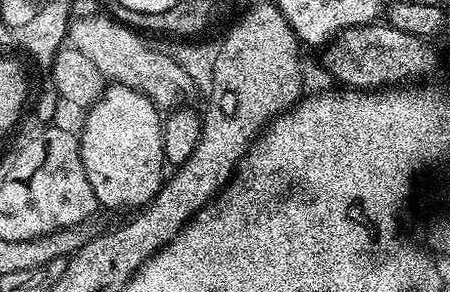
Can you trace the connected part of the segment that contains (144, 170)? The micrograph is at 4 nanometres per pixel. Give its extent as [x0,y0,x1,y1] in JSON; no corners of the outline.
[79,85,167,210]

